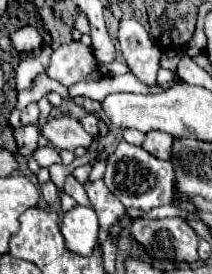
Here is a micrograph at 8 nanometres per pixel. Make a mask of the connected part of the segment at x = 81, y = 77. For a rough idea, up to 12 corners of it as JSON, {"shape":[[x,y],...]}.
{"shape":[[74,40],[52,52],[46,74],[64,86],[98,82],[90,48]]}

